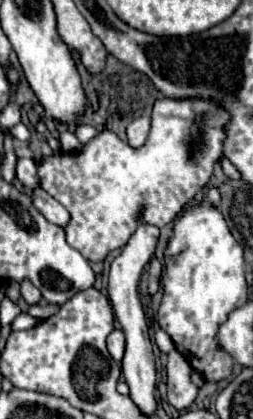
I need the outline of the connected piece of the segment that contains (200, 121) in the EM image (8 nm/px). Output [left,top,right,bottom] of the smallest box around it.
[38,98,230,262]

